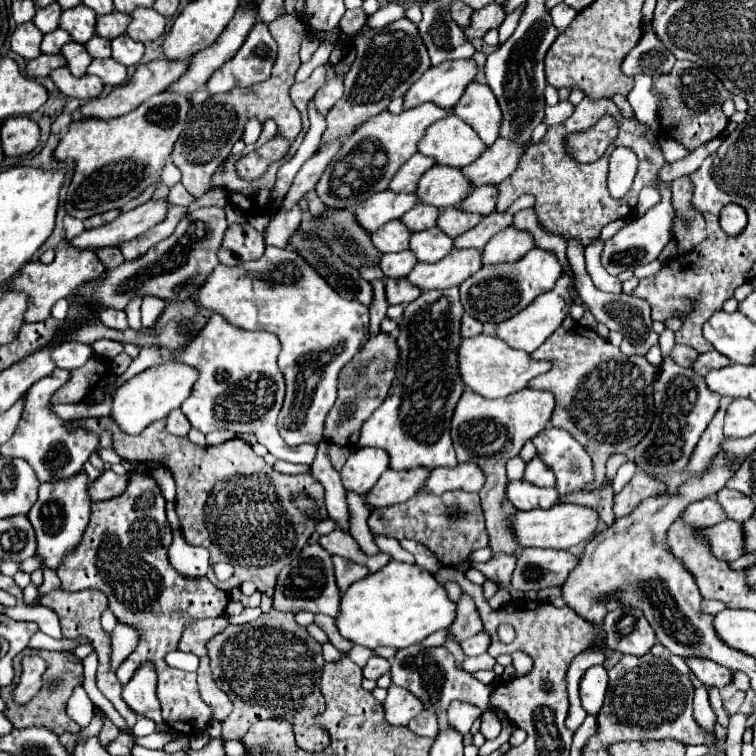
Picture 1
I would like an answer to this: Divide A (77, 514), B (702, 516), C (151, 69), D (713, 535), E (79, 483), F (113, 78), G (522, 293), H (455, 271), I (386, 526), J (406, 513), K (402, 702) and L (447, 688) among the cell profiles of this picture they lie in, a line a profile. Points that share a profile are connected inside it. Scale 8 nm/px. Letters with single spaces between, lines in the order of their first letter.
A E
B
C
D
F
G
H
I J
K
L

